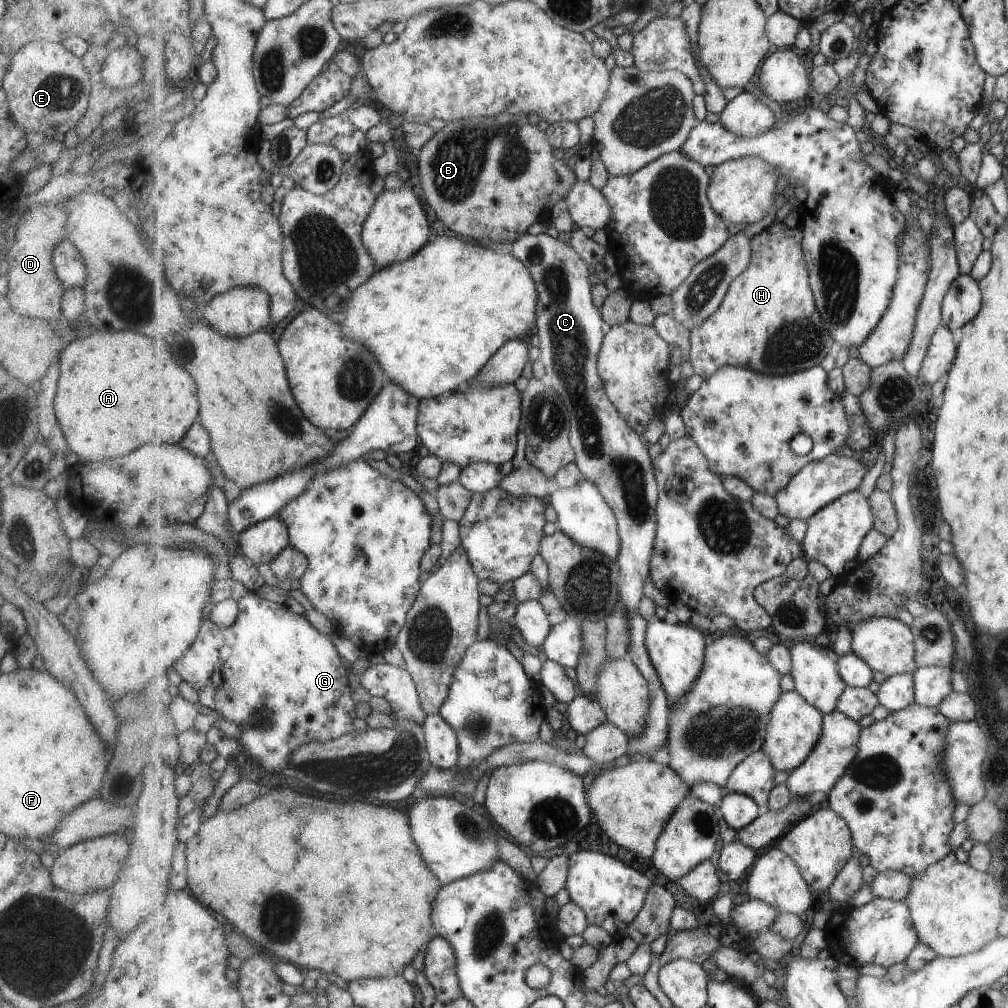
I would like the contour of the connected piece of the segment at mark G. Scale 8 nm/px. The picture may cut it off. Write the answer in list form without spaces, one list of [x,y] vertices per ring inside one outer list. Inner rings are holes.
[[[238,580],[214,582],[197,640],[173,666],[173,677],[183,686],[196,690],[200,704],[240,726],[242,733],[238,741],[242,752],[248,755],[248,762],[255,762],[267,771],[289,772],[293,753],[307,743],[332,741],[357,732],[357,703],[351,696],[349,674],[335,644],[320,634],[303,614],[295,614],[283,604],[259,598]],[[225,599],[237,599],[239,607],[237,620],[231,626],[219,626],[211,618],[217,601]]]

